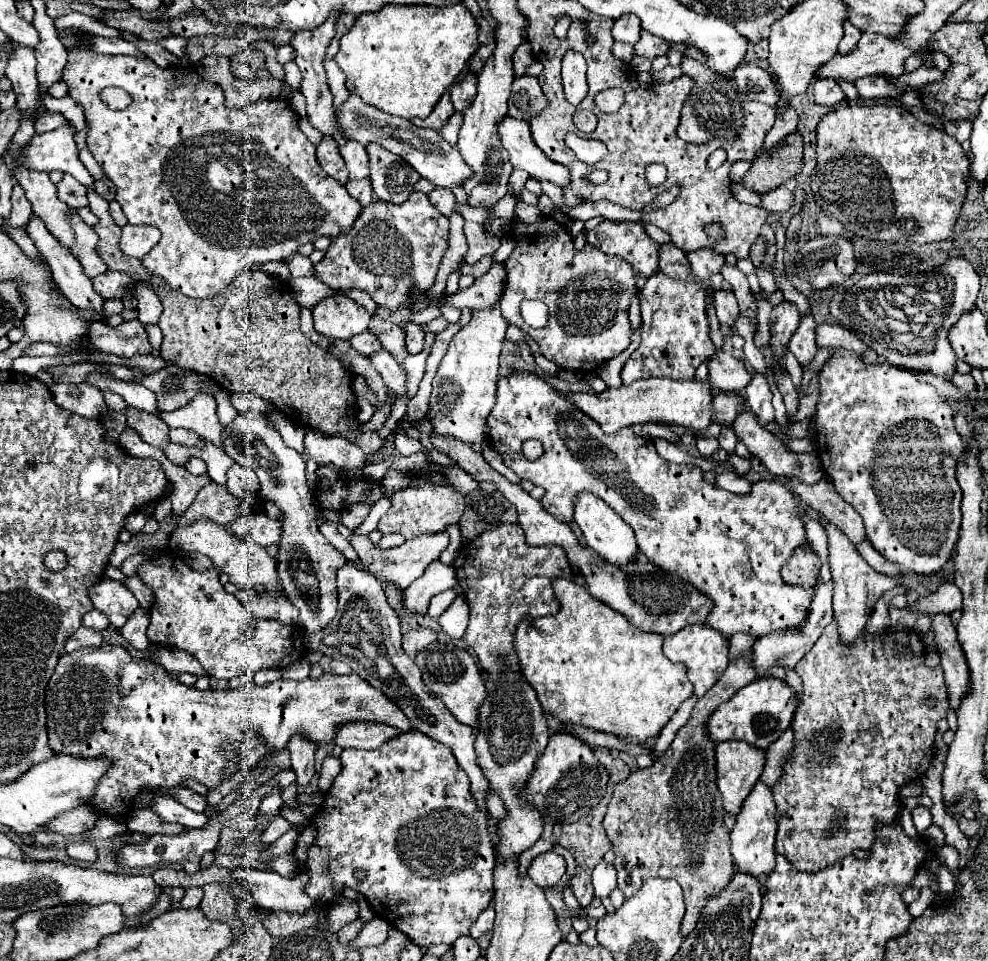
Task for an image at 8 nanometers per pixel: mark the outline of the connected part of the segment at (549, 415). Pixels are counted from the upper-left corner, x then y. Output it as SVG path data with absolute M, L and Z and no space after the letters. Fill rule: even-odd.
M509 373L501 377L497 383L497 403L487 417L489 435L495 451L501 455L503 463L513 469L521 479L531 481L537 487L545 489L541 499L543 509L567 523L573 519L573 501L577 493L587 491L595 497L607 501L635 531L639 549L647 555L649 561L659 565L665 571L675 571L679 579L693 585L697 591L707 595L713 601L713 609L705 619L705 625L719 631L725 639L735 633L751 635L759 639L761 635L781 631L781 629L797 629L805 625L805 617L809 615L809 601L813 601L815 587L801 589L799 585L785 585L781 581L781 567L785 557L789 559L793 551L801 545L809 545L805 535L803 517L807 517L805 509L799 505L795 495L781 481L761 479L753 483L751 493L735 495L713 483L705 481L703 469L685 463L675 465L665 461L657 449L653 439L635 435L629 427L607 435L603 429L577 407L573 407L565 397L561 397L547 381L533 373ZM527 439L537 439L543 443L543 457L537 461L529 461L521 453L521 443Z

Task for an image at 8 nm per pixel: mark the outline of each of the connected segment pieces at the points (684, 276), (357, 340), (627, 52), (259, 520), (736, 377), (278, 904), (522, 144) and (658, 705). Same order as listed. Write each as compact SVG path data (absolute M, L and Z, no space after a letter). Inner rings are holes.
M665 243L659 247L659 269L673 279L689 281L689 283L693 281L685 253L673 243Z
M365 331L365 333L361 333L361 335L351 337L349 343L351 343L351 347L353 347L355 351L359 351L359 353L365 355L365 357L369 357L369 353L375 353L375 349L381 347L377 335L373 335L371 331Z
M615 43L613 45L613 55L621 61L631 61L635 57L633 53L633 45L625 45L625 43Z
M261 511L237 517L235 521L231 521L227 525L227 529L237 539L255 541L255 543L259 543L263 547L273 545L273 543L279 543L279 535L281 535L281 523L277 519L267 517Z
M725 351L709 357L707 367L709 367L707 383L711 385L711 389L741 393L751 381L751 375L747 373L743 361Z
M233 869L231 877L237 885L249 889L249 893L255 897L255 903L263 909L271 911L291 911L291 913L303 913L309 909L311 897L305 893L305 887L309 883L309 874L300 873L297 877L281 877L275 871L259 871L259 869Z
M505 117L499 125L499 135L503 147L509 151L509 161L515 169L523 169L535 179L551 181L563 191L569 189L571 173L565 169L565 165L549 161L549 157L537 149L527 121Z
M553 579L553 591L555 591L555 597L561 605L559 613L555 615L545 615L545 617L537 617L537 619L531 619L531 617L525 617L515 633L513 633L513 645L515 645L515 653L517 653L517 659L519 659L519 665L521 665L521 671L523 671L523 677L529 679L529 685L537 691L539 695L539 701L541 701L541 707L551 713L551 717L559 719L561 723L571 723L571 725L581 725L581 727L589 727L589 729L597 729L597 731L603 731L603 733L613 733L613 735L619 735L619 737L633 737L635 741L641 741L645 743L649 737L655 737L659 735L659 731L667 725L667 721L671 719L671 715L679 709L679 705L693 693L693 685L689 683L687 675L685 675L685 665L681 663L673 663L669 661L665 655L663 655L663 647L661 647L661 635L657 633L645 633L641 629L635 629L625 615L617 613L615 609L611 609L609 605L601 603L599 599L591 597L587 593L587 589L569 579Z

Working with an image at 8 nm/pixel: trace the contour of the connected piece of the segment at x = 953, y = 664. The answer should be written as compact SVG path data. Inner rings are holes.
M945 613L931 617L931 633L935 635L935 647L941 655L941 667L945 671L945 683L949 691L949 705L957 711L961 697L969 689L969 669L965 663L963 649L957 641L957 631L951 617Z

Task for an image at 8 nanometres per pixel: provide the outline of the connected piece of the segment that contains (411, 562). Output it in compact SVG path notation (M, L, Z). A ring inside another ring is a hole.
M441 531L441 533L433 533L433 535L415 537L415 539L411 539L411 541L405 541L405 543L399 545L399 547L385 549L385 551L375 549L375 545L373 545L367 537L363 537L363 535L359 535L359 533L353 533L349 541L351 541L353 549L357 551L359 559L363 561L363 565L369 567L369 571L371 571L375 577L387 579L387 581L395 583L399 589L407 589L417 577L421 577L421 573L425 571L425 567L427 567L431 561L437 561L437 559L439 559L439 555L447 549L447 545L449 545L451 539L449 539L449 533L447 533L447 531Z

